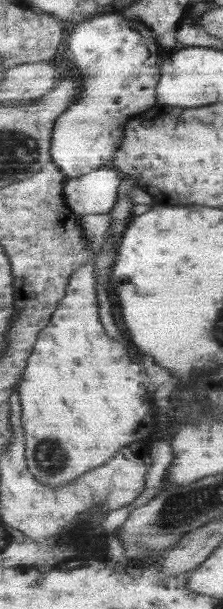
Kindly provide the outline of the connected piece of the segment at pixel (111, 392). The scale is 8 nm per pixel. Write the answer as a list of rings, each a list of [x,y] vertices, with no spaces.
[[[79,214],[79,221],[89,243],[92,258],[71,275],[65,298],[58,304],[49,326],[38,336],[24,377],[18,386],[23,407],[22,423],[28,443],[26,459],[29,470],[40,483],[56,488],[69,485],[84,473],[104,465],[122,447],[128,445],[143,448],[153,434],[157,433],[156,425],[159,425],[150,397],[154,389],[148,370],[140,363],[130,361],[130,351],[126,345],[109,335],[101,319],[101,305],[97,296],[96,257],[102,253],[109,239],[113,217],[110,214]]]

